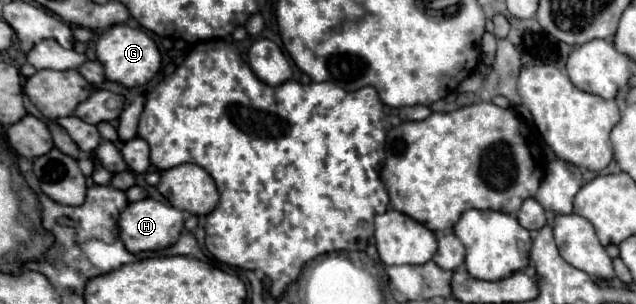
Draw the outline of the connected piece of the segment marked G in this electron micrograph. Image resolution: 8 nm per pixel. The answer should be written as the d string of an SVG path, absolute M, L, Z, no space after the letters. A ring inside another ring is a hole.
M118 24L108 28L96 42L96 58L104 66L106 78L122 84L124 88L144 86L160 68L160 52L154 40L140 28L130 28L128 24Z

